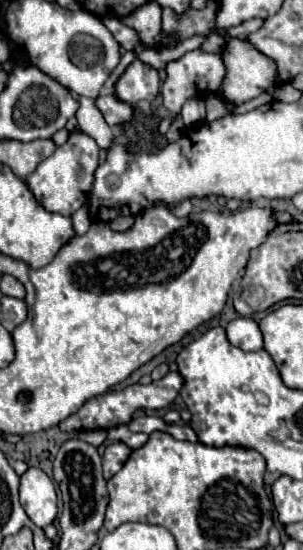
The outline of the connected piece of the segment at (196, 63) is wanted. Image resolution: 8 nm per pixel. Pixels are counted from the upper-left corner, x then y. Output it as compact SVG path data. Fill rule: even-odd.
M197 48L193 52L187 52L181 60L169 62L165 72L167 72L167 80L163 82L163 88L161 88L163 104L171 114L181 114L181 106L189 98L193 98L193 96L203 98L205 92L215 92L215 94L219 92L221 80L225 76L225 66L223 66L221 54L207 54L207 52Z

